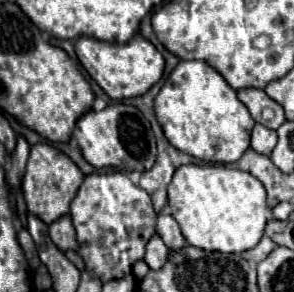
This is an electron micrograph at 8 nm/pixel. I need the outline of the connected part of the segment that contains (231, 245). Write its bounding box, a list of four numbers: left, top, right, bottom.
[169,164,267,252]

